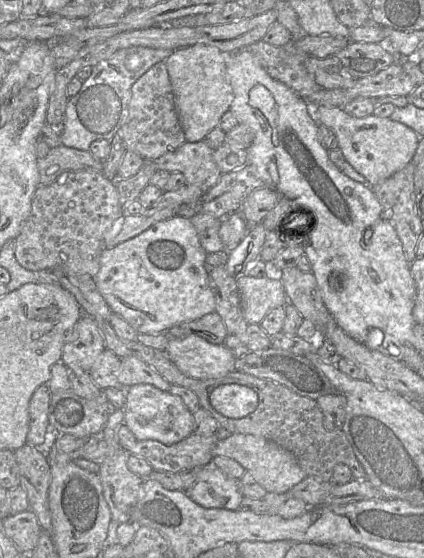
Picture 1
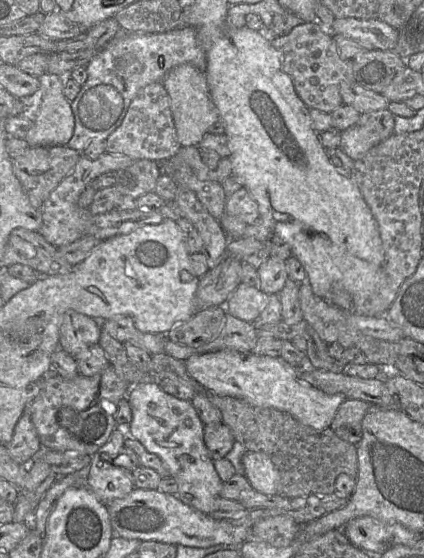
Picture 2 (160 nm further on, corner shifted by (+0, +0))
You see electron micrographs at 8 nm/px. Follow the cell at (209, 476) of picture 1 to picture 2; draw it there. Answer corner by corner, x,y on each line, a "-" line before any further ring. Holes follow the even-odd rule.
155,382
131,386
127,399
132,411
132,420
129,424
118,427
164,462
170,476
178,485
178,492
174,496
192,508
209,514
224,482
216,472
204,443
205,425
191,402
164,392

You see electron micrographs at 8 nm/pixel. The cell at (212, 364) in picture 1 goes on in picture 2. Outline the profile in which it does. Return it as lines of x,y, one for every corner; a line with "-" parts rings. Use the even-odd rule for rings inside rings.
223,349
194,354
185,360
189,375
205,390
230,396
257,407
275,408
316,430
330,427
336,411
347,399
343,394
326,394
300,378
299,369
281,357

